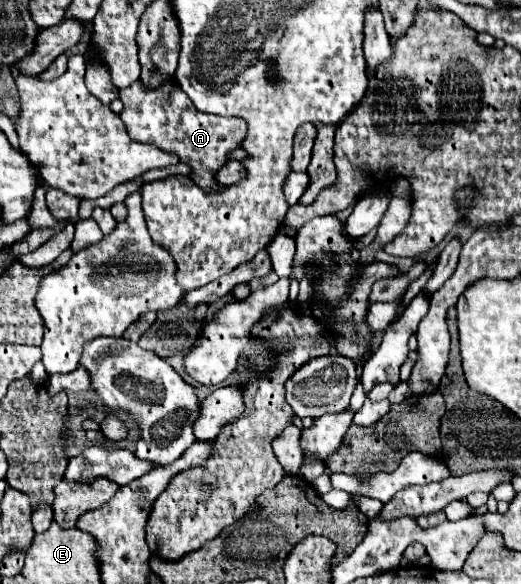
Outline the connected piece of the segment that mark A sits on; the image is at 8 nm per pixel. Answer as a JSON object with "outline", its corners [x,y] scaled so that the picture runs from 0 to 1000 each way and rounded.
{"outline":[[[326,135],[303,152],[276,159],[276,142],[261,139],[253,149],[230,156],[230,170],[238,176],[238,187],[230,193],[230,204],[238,207],[242,228],[269,245],[299,248],[322,262],[338,262],[349,279],[361,279],[369,286],[369,307],[388,324],[426,324],[411,310],[411,296],[430,286],[438,276],[438,262],[453,252],[461,252],[461,241],[468,238],[472,214],[461,204],[438,204],[438,200],[415,200],[399,193],[384,193],[372,187],[369,173],[361,173],[357,159],[342,152],[338,139]]]}

